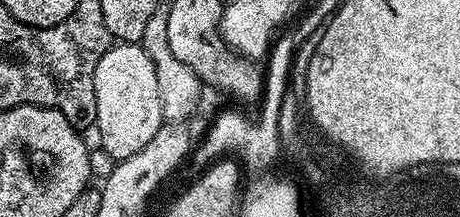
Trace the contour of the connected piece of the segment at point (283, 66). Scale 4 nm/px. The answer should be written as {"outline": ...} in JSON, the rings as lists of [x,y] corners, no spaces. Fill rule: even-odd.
{"outline":[[[281,34],[272,45],[267,60],[269,68],[267,67],[265,72],[264,92],[261,96],[263,106],[257,122],[253,124],[239,112],[231,112],[227,109],[220,111],[210,123],[213,127],[213,132],[209,132],[211,133],[211,136],[208,136],[209,140],[203,140],[198,147],[199,156],[197,156],[197,160],[199,162],[195,162],[195,164],[203,164],[203,160],[225,152],[230,158],[236,158],[247,172],[248,170],[251,172],[263,172],[276,162],[278,156],[280,158],[283,151],[277,126],[280,110],[284,107],[287,96],[287,80],[289,76],[291,78],[291,52],[294,44],[295,40],[291,35],[285,34],[282,36]]]}

